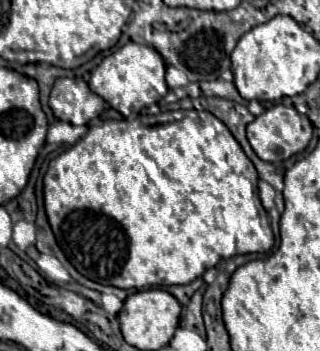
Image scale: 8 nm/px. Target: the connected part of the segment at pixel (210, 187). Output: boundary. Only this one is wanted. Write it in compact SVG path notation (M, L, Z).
M165 111L159 115L147 115L147 125L141 123L141 119L127 121L127 119L109 119L103 125L91 127L87 135L77 141L73 147L63 151L59 157L55 157L45 173L45 211L51 223L51 229L57 237L59 247L63 249L65 257L71 261L71 265L91 281L97 281L101 285L113 285L119 289L142 289L155 287L155 285L185 285L195 281L197 277L203 275L207 267L213 267L219 263L219 259L229 259L235 253L245 255L245 253L265 253L273 247L273 233L269 227L269 217L263 211L257 195L257 171L253 163L247 159L243 153L241 145L235 141L235 137L229 133L229 129L211 113L199 111L195 113L197 117L191 117L191 113L181 113L181 111Z

